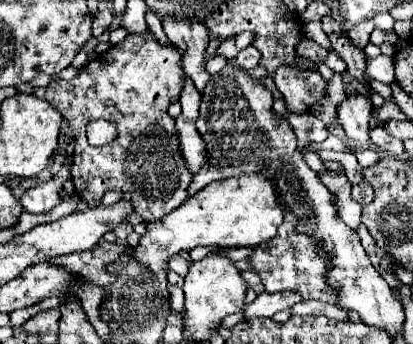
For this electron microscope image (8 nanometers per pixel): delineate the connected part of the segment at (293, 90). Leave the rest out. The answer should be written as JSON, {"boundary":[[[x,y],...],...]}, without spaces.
{"boundary":[[[284,64],[274,74],[274,82],[286,100],[288,112],[294,114],[306,114],[310,106],[326,98],[328,82],[318,70],[300,70],[298,66],[290,68]]]}

